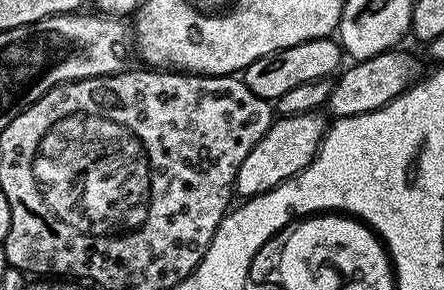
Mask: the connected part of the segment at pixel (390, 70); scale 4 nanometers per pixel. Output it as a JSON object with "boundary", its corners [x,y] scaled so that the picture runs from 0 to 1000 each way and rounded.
{"boundary":[[[890,162],[872,169],[856,190],[838,190],[818,210],[797,210],[793,231],[782,228],[750,283],[745,328],[736,348],[736,379],[752,390],[752,403],[800,403],[860,376],[883,341],[892,341],[928,293],[941,290],[953,262],[953,200],[932,183],[912,183],[912,166]]]}

